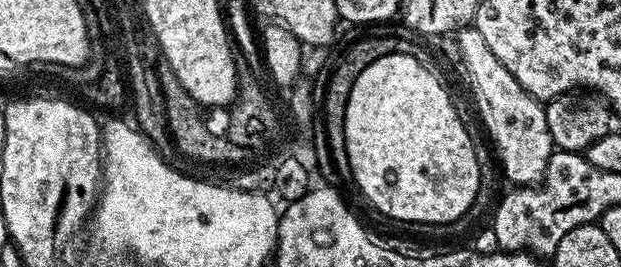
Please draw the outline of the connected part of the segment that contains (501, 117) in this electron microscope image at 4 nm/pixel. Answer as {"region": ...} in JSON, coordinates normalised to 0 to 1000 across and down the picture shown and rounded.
{"region":[[[763,97],[742,101],[734,124],[738,206],[750,247],[750,281],[757,292],[757,326],[763,337],[763,371],[770,382],[770,431],[808,592],[808,625],[828,693],[865,693],[873,682],[873,652],[886,599],[886,577],[895,558],[889,498],[882,498],[878,397],[858,371],[842,333],[837,303],[805,243],[805,213],[786,184],[786,165]]]}

